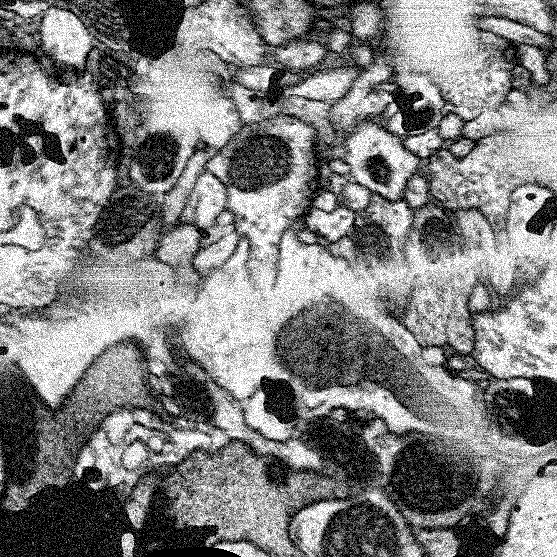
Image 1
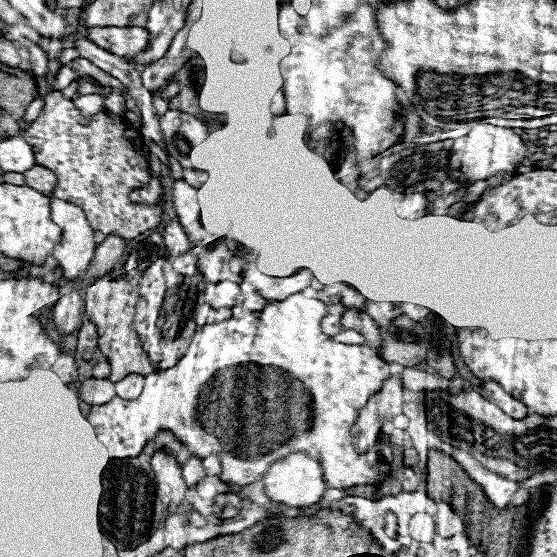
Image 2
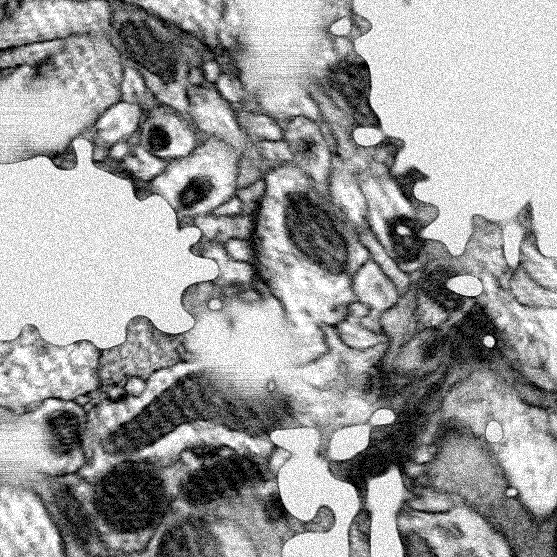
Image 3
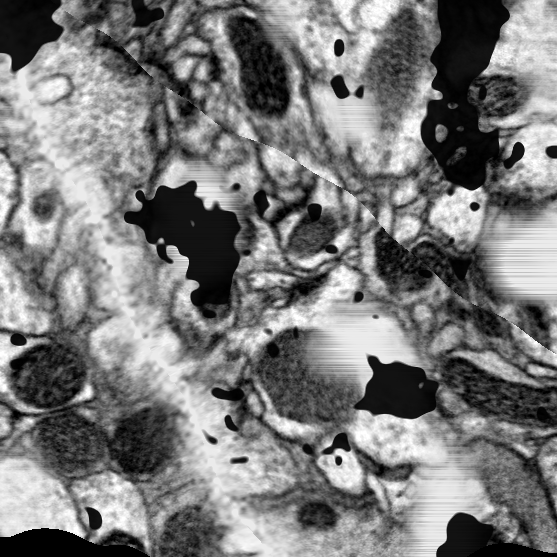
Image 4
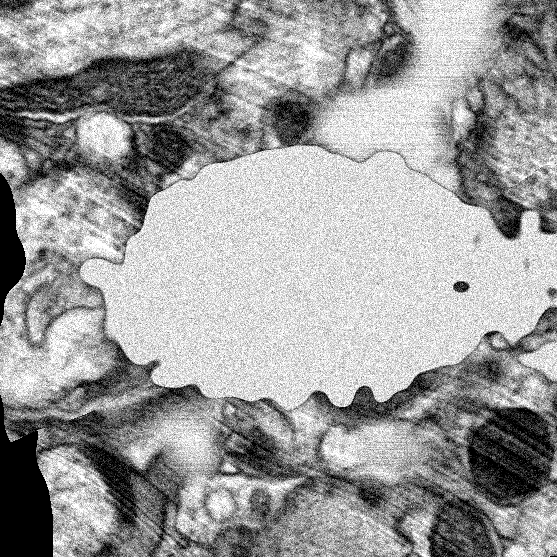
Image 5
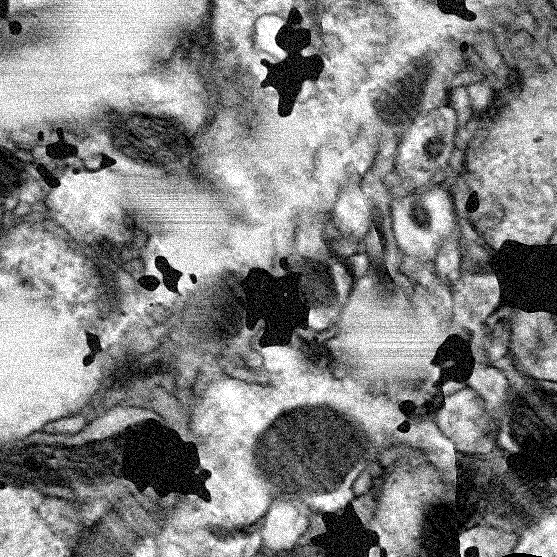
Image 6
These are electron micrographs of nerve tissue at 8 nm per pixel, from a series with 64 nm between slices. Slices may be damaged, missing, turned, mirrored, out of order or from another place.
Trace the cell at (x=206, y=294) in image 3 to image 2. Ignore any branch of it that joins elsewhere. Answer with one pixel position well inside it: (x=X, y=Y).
(x=204, y=314)

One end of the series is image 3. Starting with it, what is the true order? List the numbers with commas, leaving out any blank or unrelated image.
3, 1, 5, 2, 6, 4

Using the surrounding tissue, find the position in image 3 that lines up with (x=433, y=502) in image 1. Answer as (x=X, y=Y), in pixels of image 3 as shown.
(x=131, y=523)

